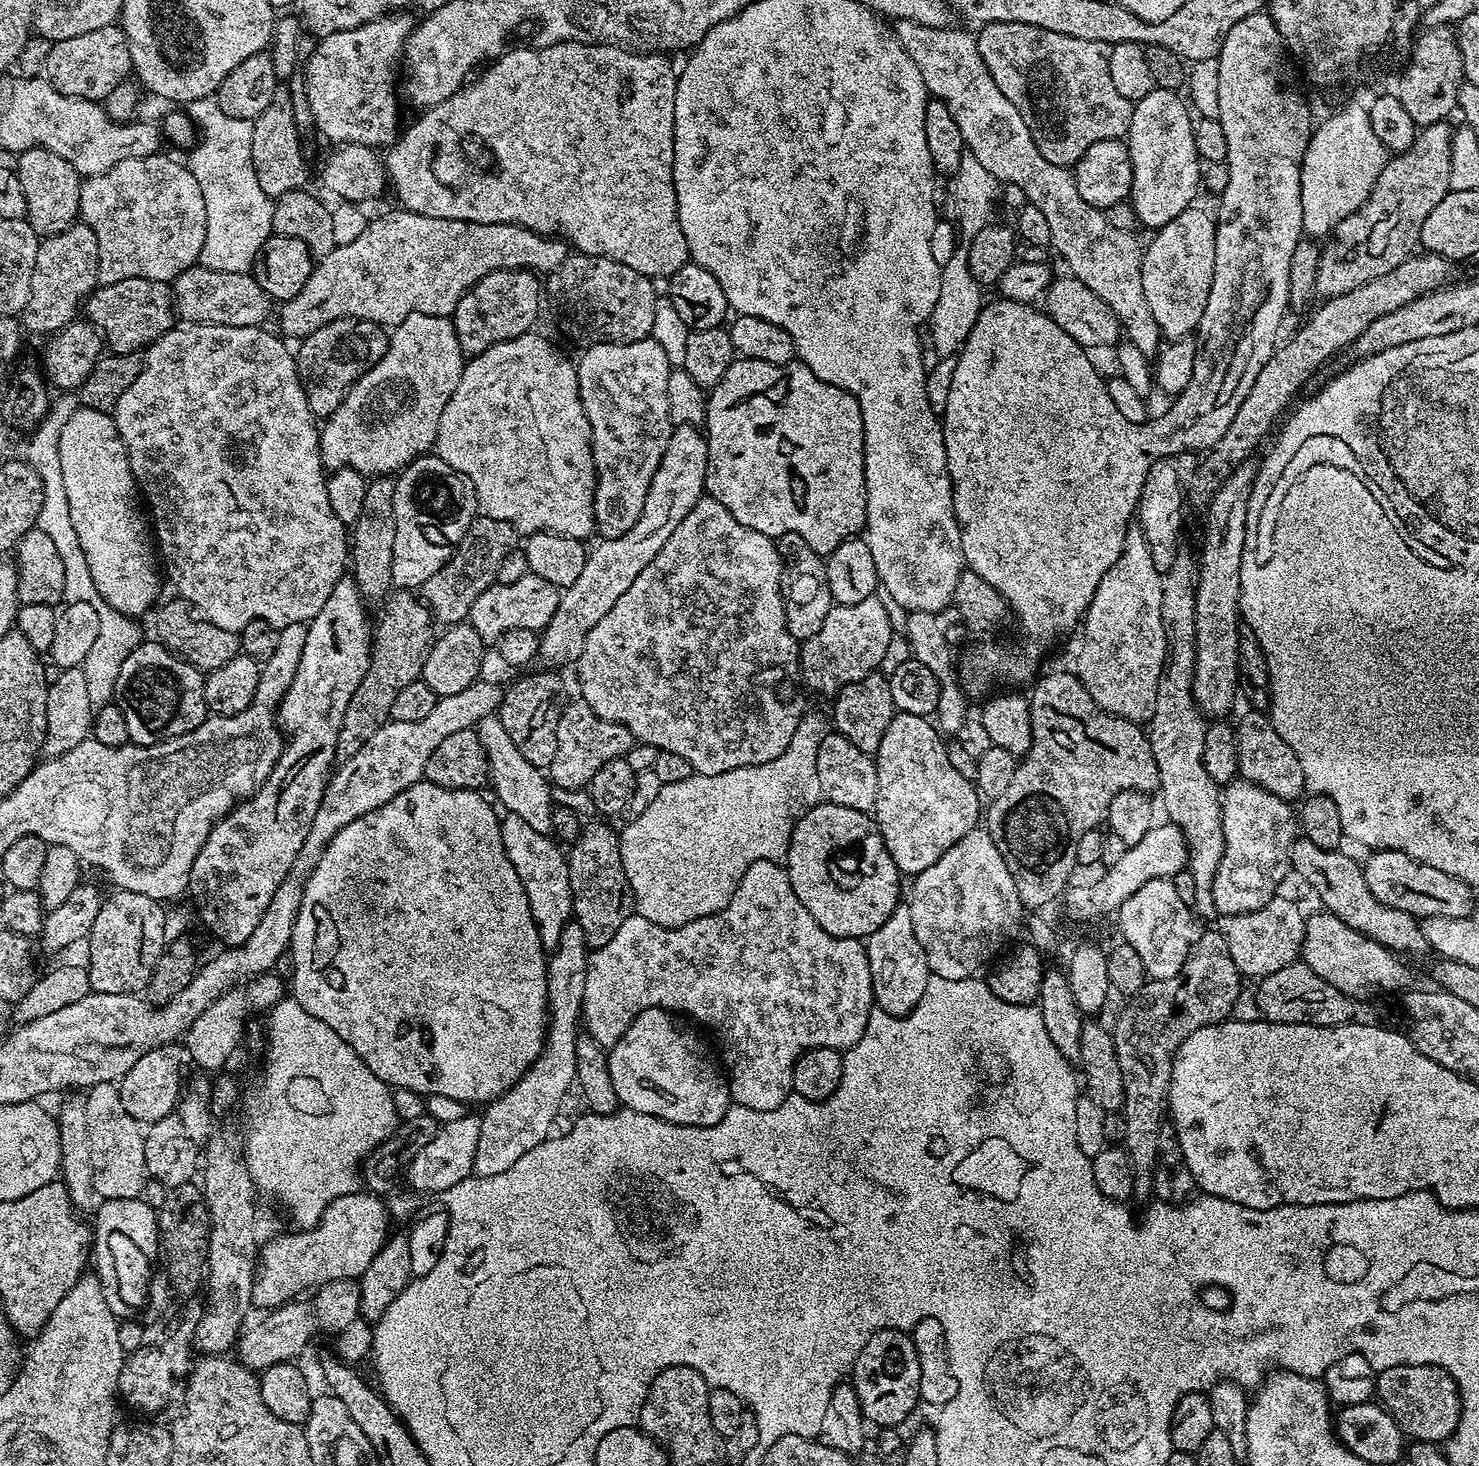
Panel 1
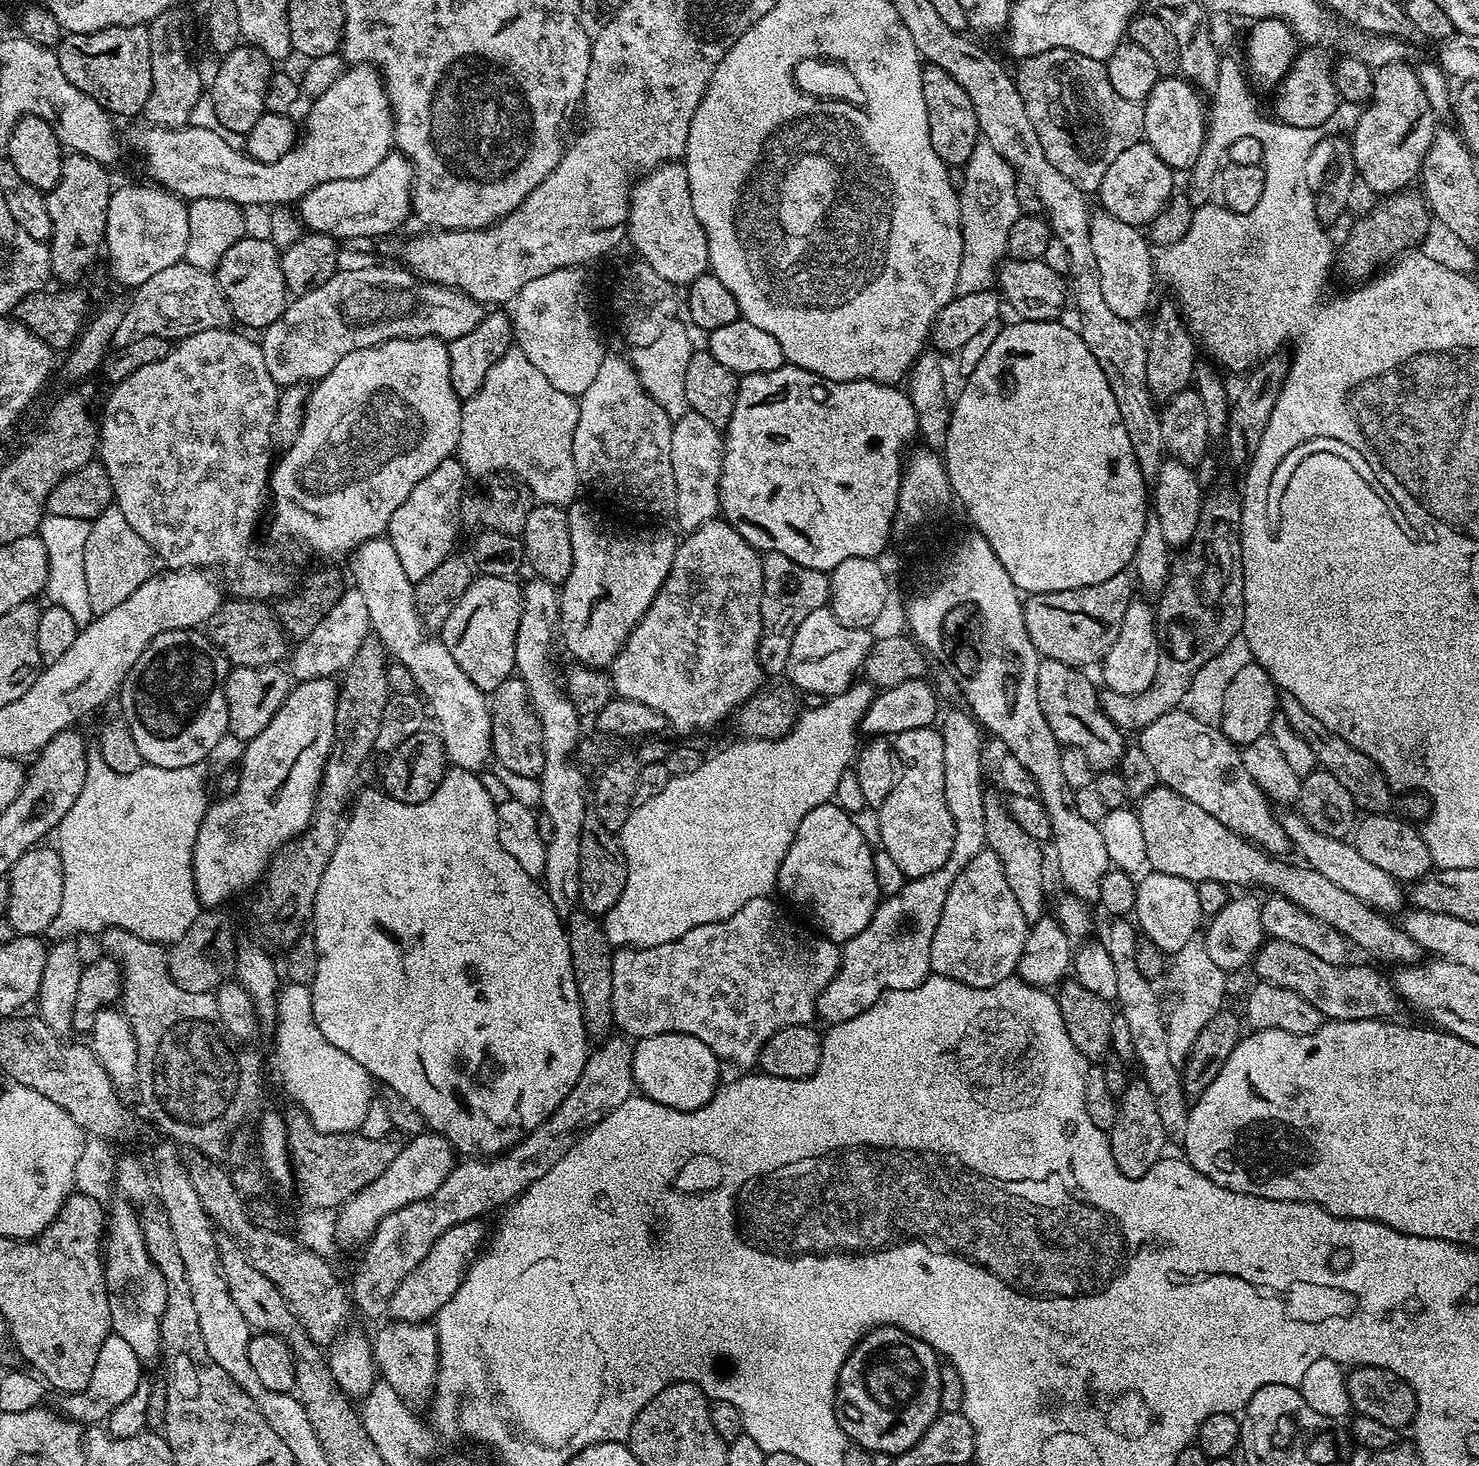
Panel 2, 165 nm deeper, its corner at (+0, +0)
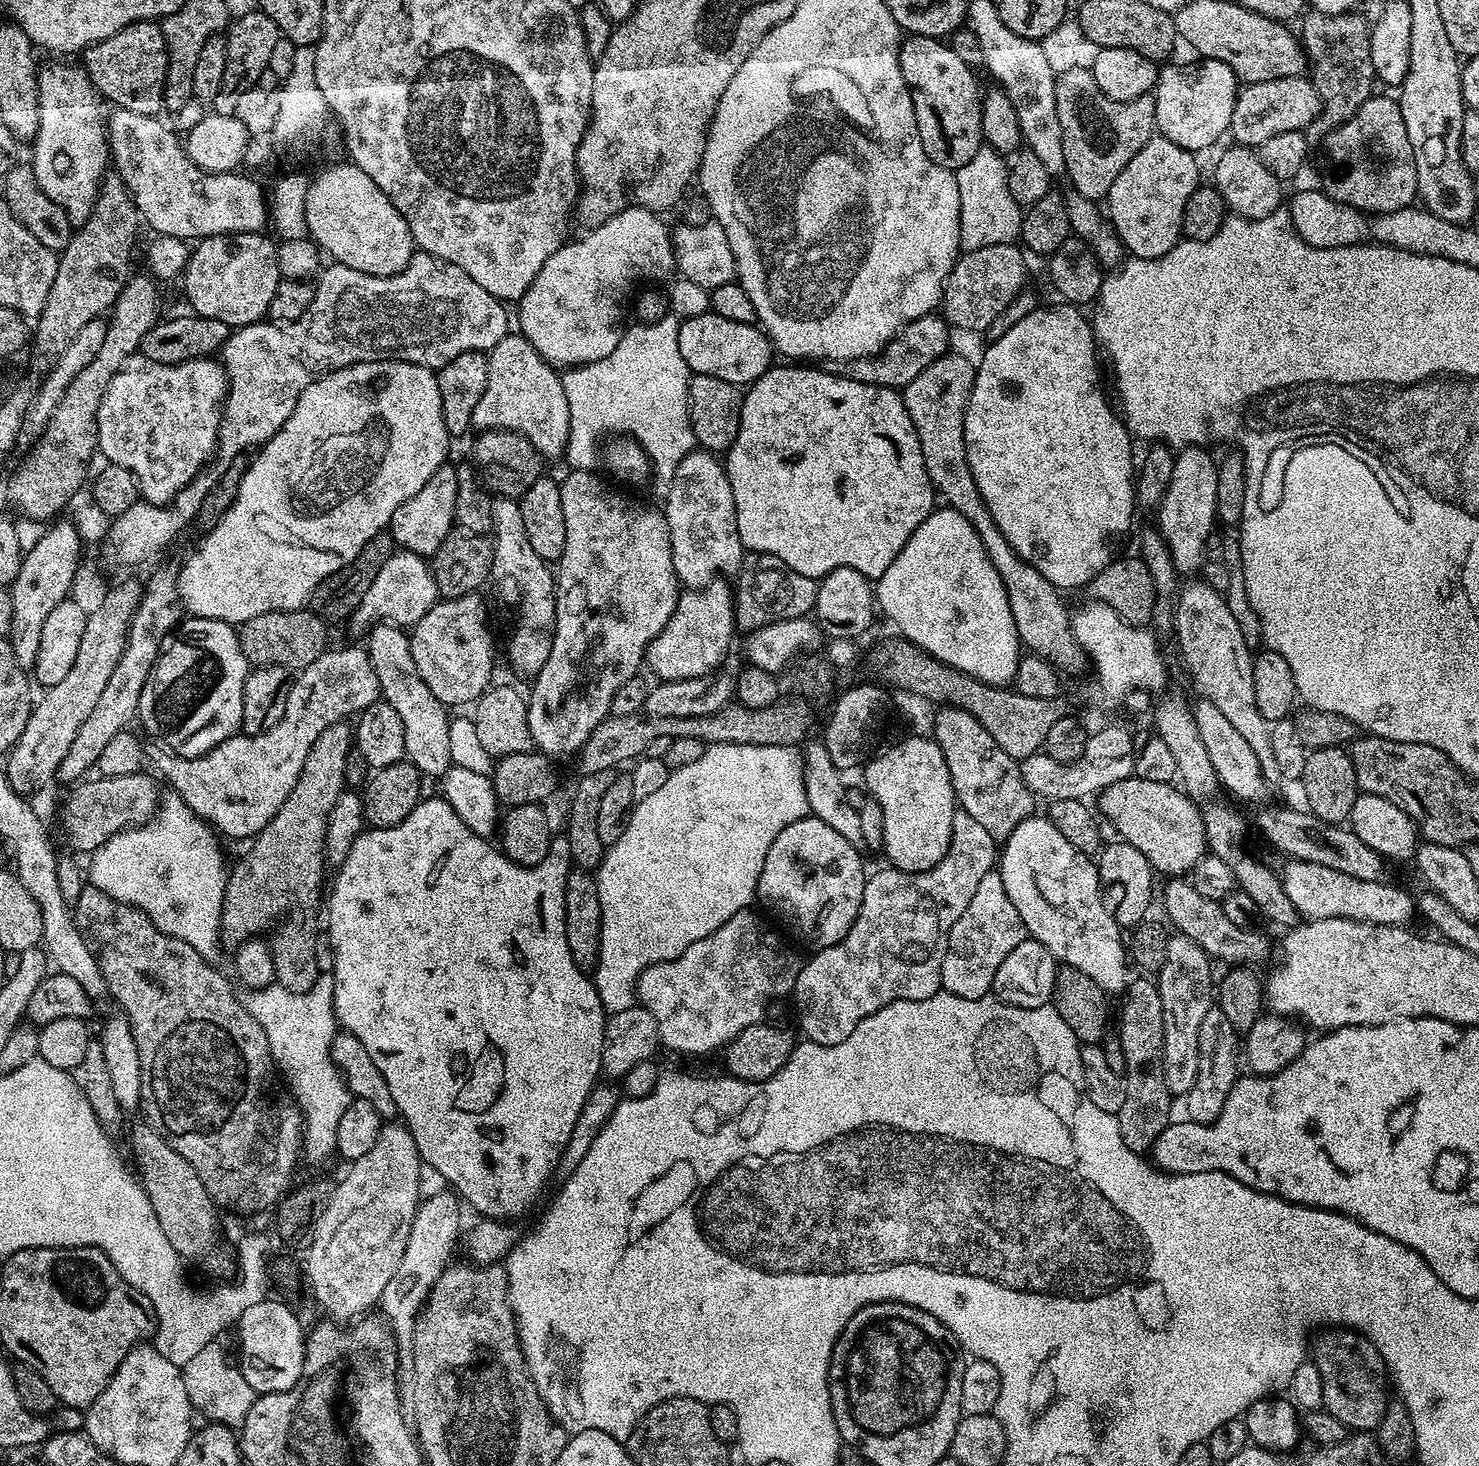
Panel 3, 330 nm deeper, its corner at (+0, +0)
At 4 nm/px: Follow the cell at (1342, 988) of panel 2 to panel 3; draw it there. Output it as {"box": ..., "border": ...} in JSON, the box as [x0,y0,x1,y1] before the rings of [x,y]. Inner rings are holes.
{"box":[1164,878,1268,966],"border":[[[1172,878],[1167,883],[1164,888],[1164,912],[1168,915],[1167,923],[1179,935],[1190,938],[1198,946],[1202,946],[1202,950],[1210,958],[1225,959],[1229,966],[1259,966],[1258,964],[1267,958],[1268,940],[1260,930],[1234,926],[1234,922],[1226,918],[1223,903],[1198,894],[1191,879]]]}

